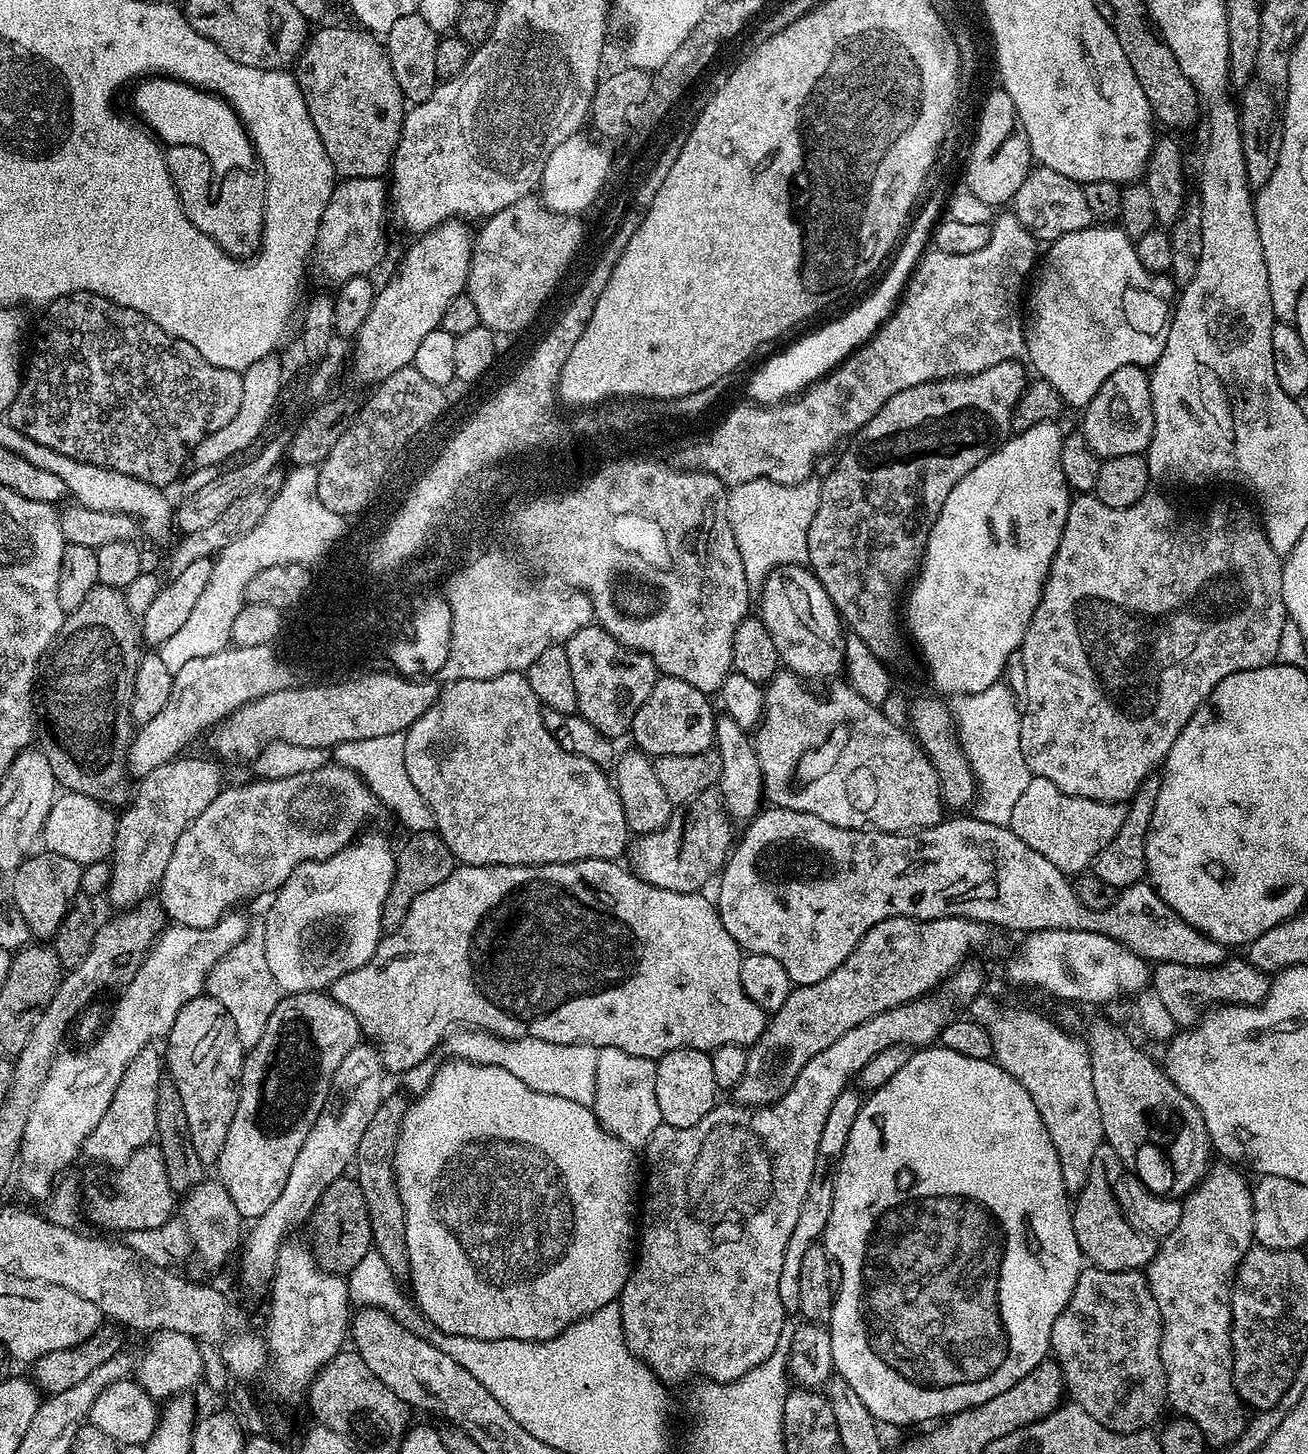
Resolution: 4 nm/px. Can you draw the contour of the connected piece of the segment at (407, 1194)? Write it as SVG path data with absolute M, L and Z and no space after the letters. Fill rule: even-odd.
M452 1058L452 1059L449 1059L449 1060L448 1060L448 1061L447 1061L447 1062L448 1062L448 1063L449 1063L449 1064L444 1064L444 1065L442 1065L442 1066L441 1066L441 1068L440 1068L440 1069L438 1069L438 1070L437 1070L437 1072L436 1072L436 1073L434 1073L434 1074L433 1074L433 1076L432 1076L432 1081L430 1081L430 1082L429 1082L429 1084L428 1084L428 1089L426 1089L426 1090L425 1090L425 1092L424 1092L424 1093L422 1093L422 1094L421 1094L421 1096L420 1096L420 1097L418 1097L418 1098L417 1098L417 1100L416 1100L416 1101L415 1101L415 1100L414 1100L414 1099L413 1099L413 1100L412 1100L412 1101L411 1101L411 1103L409 1103L409 1105L408 1105L408 1113L407 1113L407 1114L405 1114L405 1115L404 1115L404 1121L403 1121L403 1122L402 1122L402 1126L401 1126L401 1127L400 1127L400 1137L399 1137L399 1138L398 1138L398 1146L397 1146L397 1147L396 1147L396 1157L395 1157L395 1158L394 1158L394 1166L395 1166L395 1167L396 1167L396 1185L397 1185L397 1186L398 1186L398 1190L399 1190L399 1191L400 1191L400 1197L401 1197L401 1198L402 1198L402 1206L403 1206L403 1207L404 1207L404 1213L405 1213L405 1214L406 1214L406 1246L407 1246L407 1247L408 1247L408 1253L409 1253L409 1254L410 1254L410 1262L409 1262L409 1263L408 1263L408 1271L409 1271L409 1273L410 1273L410 1281L411 1281L411 1280L412 1280L412 1288L411 1288L411 1287L410 1287L410 1292L411 1292L411 1295L412 1295L412 1296L413 1296L413 1297L414 1297L414 1303L415 1303L415 1305L416 1305L416 1307L417 1307L417 1308L419 1308L419 1309L420 1309L420 1311L421 1311L421 1312L423 1312L423 1313L424 1313L424 1318L425 1318L425 1320L427 1320L427 1321L428 1321L428 1323L429 1323L429 1325L431 1325L431 1327L432 1327L432 1328L433 1328L433 1329L435 1329L435 1331L437 1331L437 1332L447 1332L447 1333L448 1333L448 1335L450 1335L450 1336L469 1336L469 1337L470 1337L470 1338L478 1338L478 1339L479 1339L479 1340L553 1340L553 1339L554 1339L554 1338L555 1338L555 1337L556 1337L556 1336L557 1336L557 1335L558 1335L558 1334L562 1334L562 1333L563 1333L563 1332L564 1332L564 1331L565 1331L565 1330L567 1330L567 1329L568 1329L568 1327L570 1327L570 1326L571 1326L571 1325L572 1325L572 1324L577 1324L577 1323L578 1323L578 1321L580 1321L580 1320L581 1320L581 1319L582 1319L582 1318L586 1318L586 1317L587 1317L587 1316L589 1316L589 1315L590 1315L590 1314L594 1314L594 1313L595 1313L595 1312L597 1312L597 1311L598 1311L598 1310L602 1310L602 1306L606 1306L606 1305L607 1305L607 1304L615 1304L615 1303L617 1303L617 1301L619 1301L619 1299L620 1299L620 1292L621 1292L621 1290L622 1290L622 1289L624 1289L624 1287L625 1287L625 1286L626 1286L626 1282L627 1282L627 1281L628 1281L628 1275L629 1275L629 1274L631 1274L631 1272L632 1272L632 1266L633 1266L633 1263L634 1263L634 1241L635 1241L635 1240L636 1240L636 1239L637 1239L637 1236L638 1236L638 1188L637 1188L637 1192L636 1192L636 1160L637 1160L637 1164L638 1164L638 1156L637 1156L637 1153L636 1153L636 1152L635 1152L635 1151L633 1151L633 1149L631 1149L631 1148L629 1148L629 1147L628 1147L628 1145L626 1145L626 1144L624 1144L624 1143L623 1143L623 1142L621 1142L621 1141L620 1141L620 1139L618 1139L618 1138L617 1138L617 1137L616 1137L616 1136L611 1136L611 1134L610 1134L610 1133L608 1133L608 1131L607 1131L607 1130L605 1130L605 1128L603 1128L603 1126L601 1126L601 1124L600 1124L600 1121L599 1121L599 1120L597 1120L597 1119L596 1119L596 1114L595 1114L595 1112L593 1112L593 1111L592 1111L592 1109L591 1109L591 1107L589 1107L589 1105L587 1105L587 1104L579 1104L579 1103L578 1103L578 1102L570 1102L570 1098L558 1098L558 1097L557 1097L557 1096L555 1096L555 1095L554 1095L554 1094L542 1094L542 1093L541 1093L541 1092L539 1092L539 1091L538 1091L538 1090L530 1090L530 1086L526 1086L526 1082L521 1082L521 1081L520 1081L520 1080L519 1080L519 1079L518 1079L518 1078L514 1078L514 1074L510 1074L510 1070L502 1070L502 1069L501 1069L501 1068L499 1068L499 1067L498 1067L498 1066L490 1066L490 1065L478 1065L478 1064L474 1064L474 1063L472 1063L472 1062L470 1062L470 1061L466 1061L466 1060L460 1060L460 1059L455 1059L455 1058Z

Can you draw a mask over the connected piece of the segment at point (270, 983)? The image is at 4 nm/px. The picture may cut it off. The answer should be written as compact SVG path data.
M249 923L248 933L242 938L242 942L238 942L238 946L231 948L213 966L206 981L206 992L218 1002L222 1002L222 1006L226 1006L226 1014L230 1014L234 1030L238 1030L242 1046L246 1050L252 1048L265 1033L266 1022L270 1022L270 1014L274 1014L274 1006L278 1006L282 995L266 962L263 923Z

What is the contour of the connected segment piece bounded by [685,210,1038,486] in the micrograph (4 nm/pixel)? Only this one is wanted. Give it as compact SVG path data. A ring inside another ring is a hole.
M1004 211L1008 212L1002 213L1001 216L999 213L993 219L990 225L992 233L986 242L986 246L982 246L982 250L974 250L974 254L946 254L935 250L925 251L920 257L919 263L912 269L907 285L888 319L855 352L845 357L836 368L800 392L792 400L794 401L793 404L790 404L791 402L779 402L771 406L759 407L757 409L759 412L750 412L746 416L745 414L736 415L733 420L728 420L719 432L716 432L716 436L712 440L707 440L707 443L700 443L698 448L694 447L687 450L686 460L698 465L703 471L714 474L725 486L744 484L747 480L773 480L775 484L800 484L813 475L812 467L815 466L819 456L826 455L840 439L843 441L859 432L862 426L866 426L866 422L870 422L870 418L874 418L874 414L878 414L878 410L882 410L882 406L886 406L886 402L890 402L890 398L894 398L894 394L898 394L902 390L910 390L910 386L918 386L931 380L949 380L952 376L969 376L975 372L986 370L990 366L998 366L998 362L1019 361L1026 352L1026 320L1022 315L1022 297L1026 292L1024 279L1028 275L1031 277L1037 267L1038 252L1036 256L1036 247L1038 247L1038 241L1032 233L1026 230L1026 226L1022 226L1022 222L1017 218L1015 211Z

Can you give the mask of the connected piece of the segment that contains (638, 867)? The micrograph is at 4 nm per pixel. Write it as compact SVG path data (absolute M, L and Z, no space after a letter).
M707 788L702 794L684 804L673 807L666 826L653 832L637 835L630 844L630 867L640 879L662 890L700 892L728 863L734 847L733 821L724 808L724 799L716 788Z

